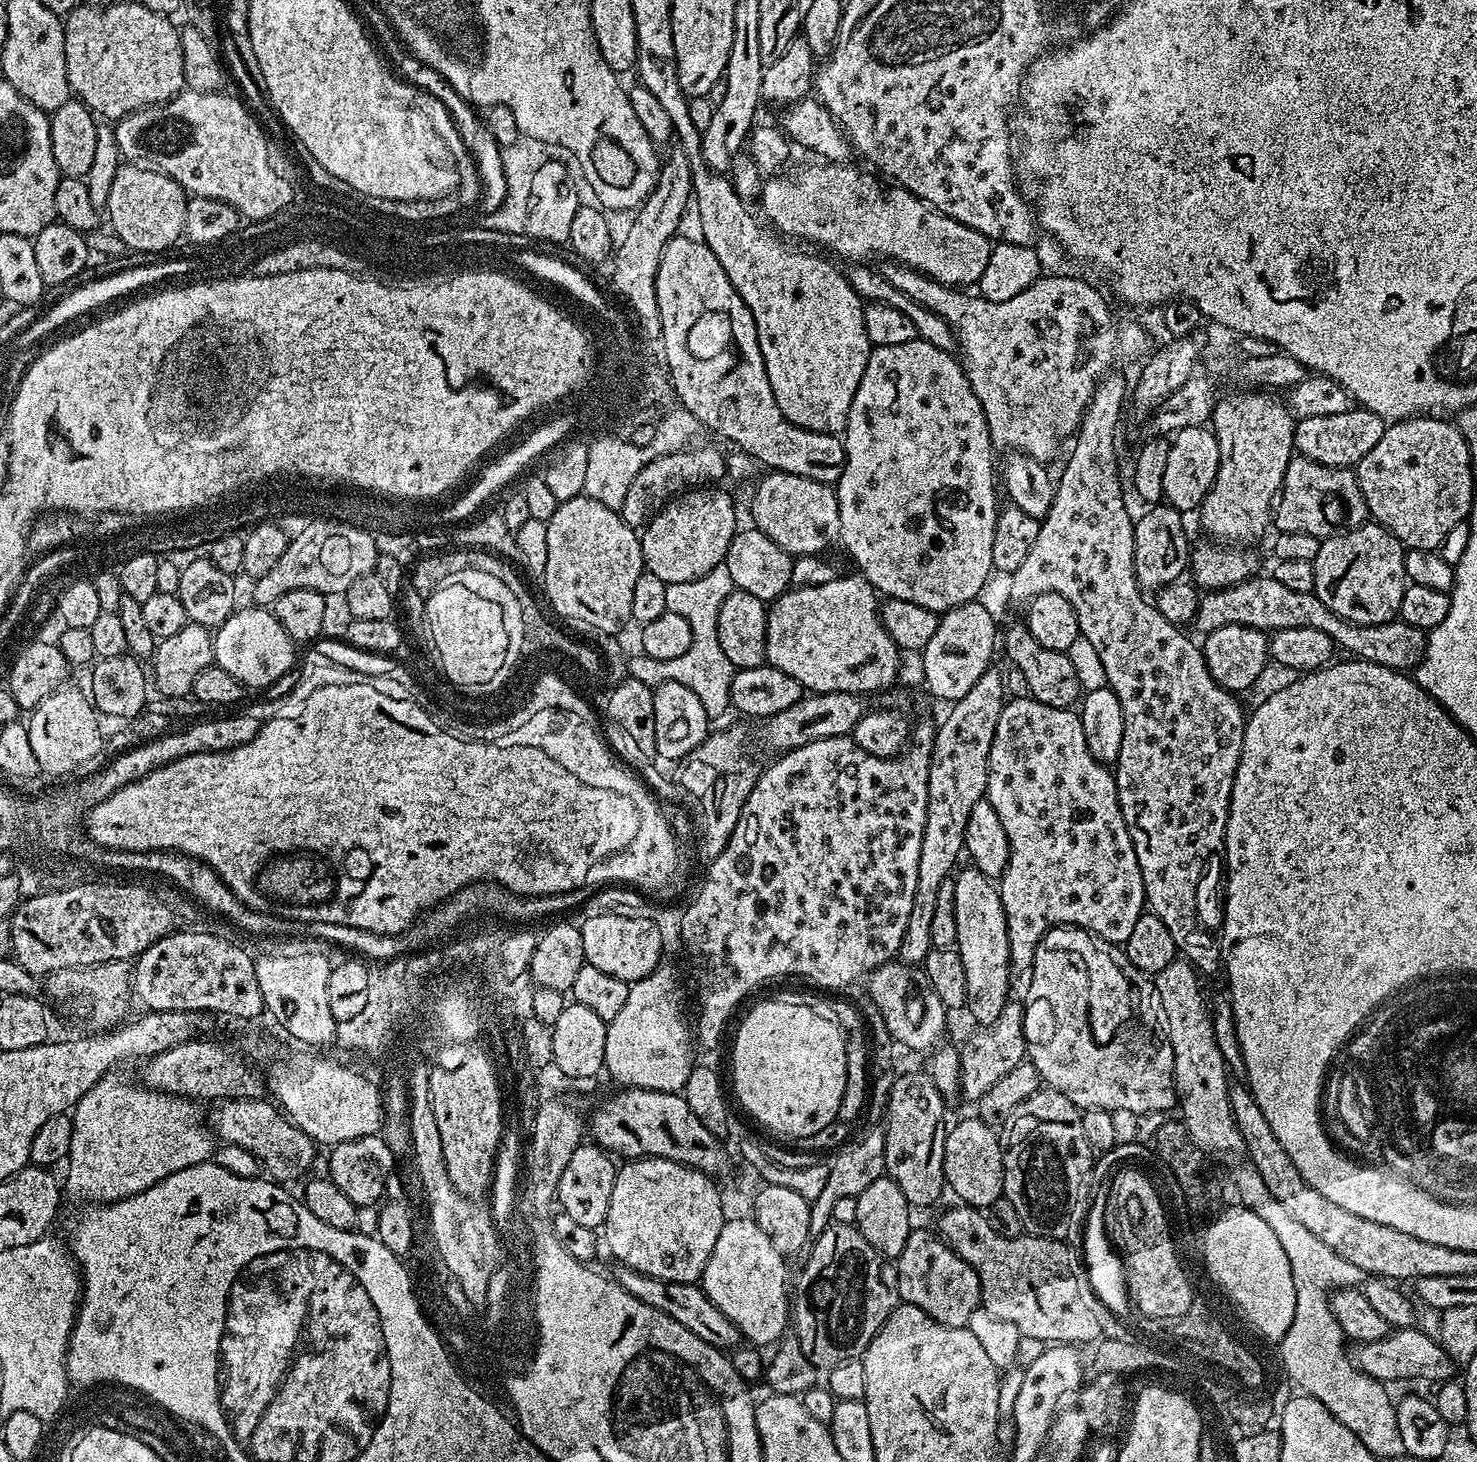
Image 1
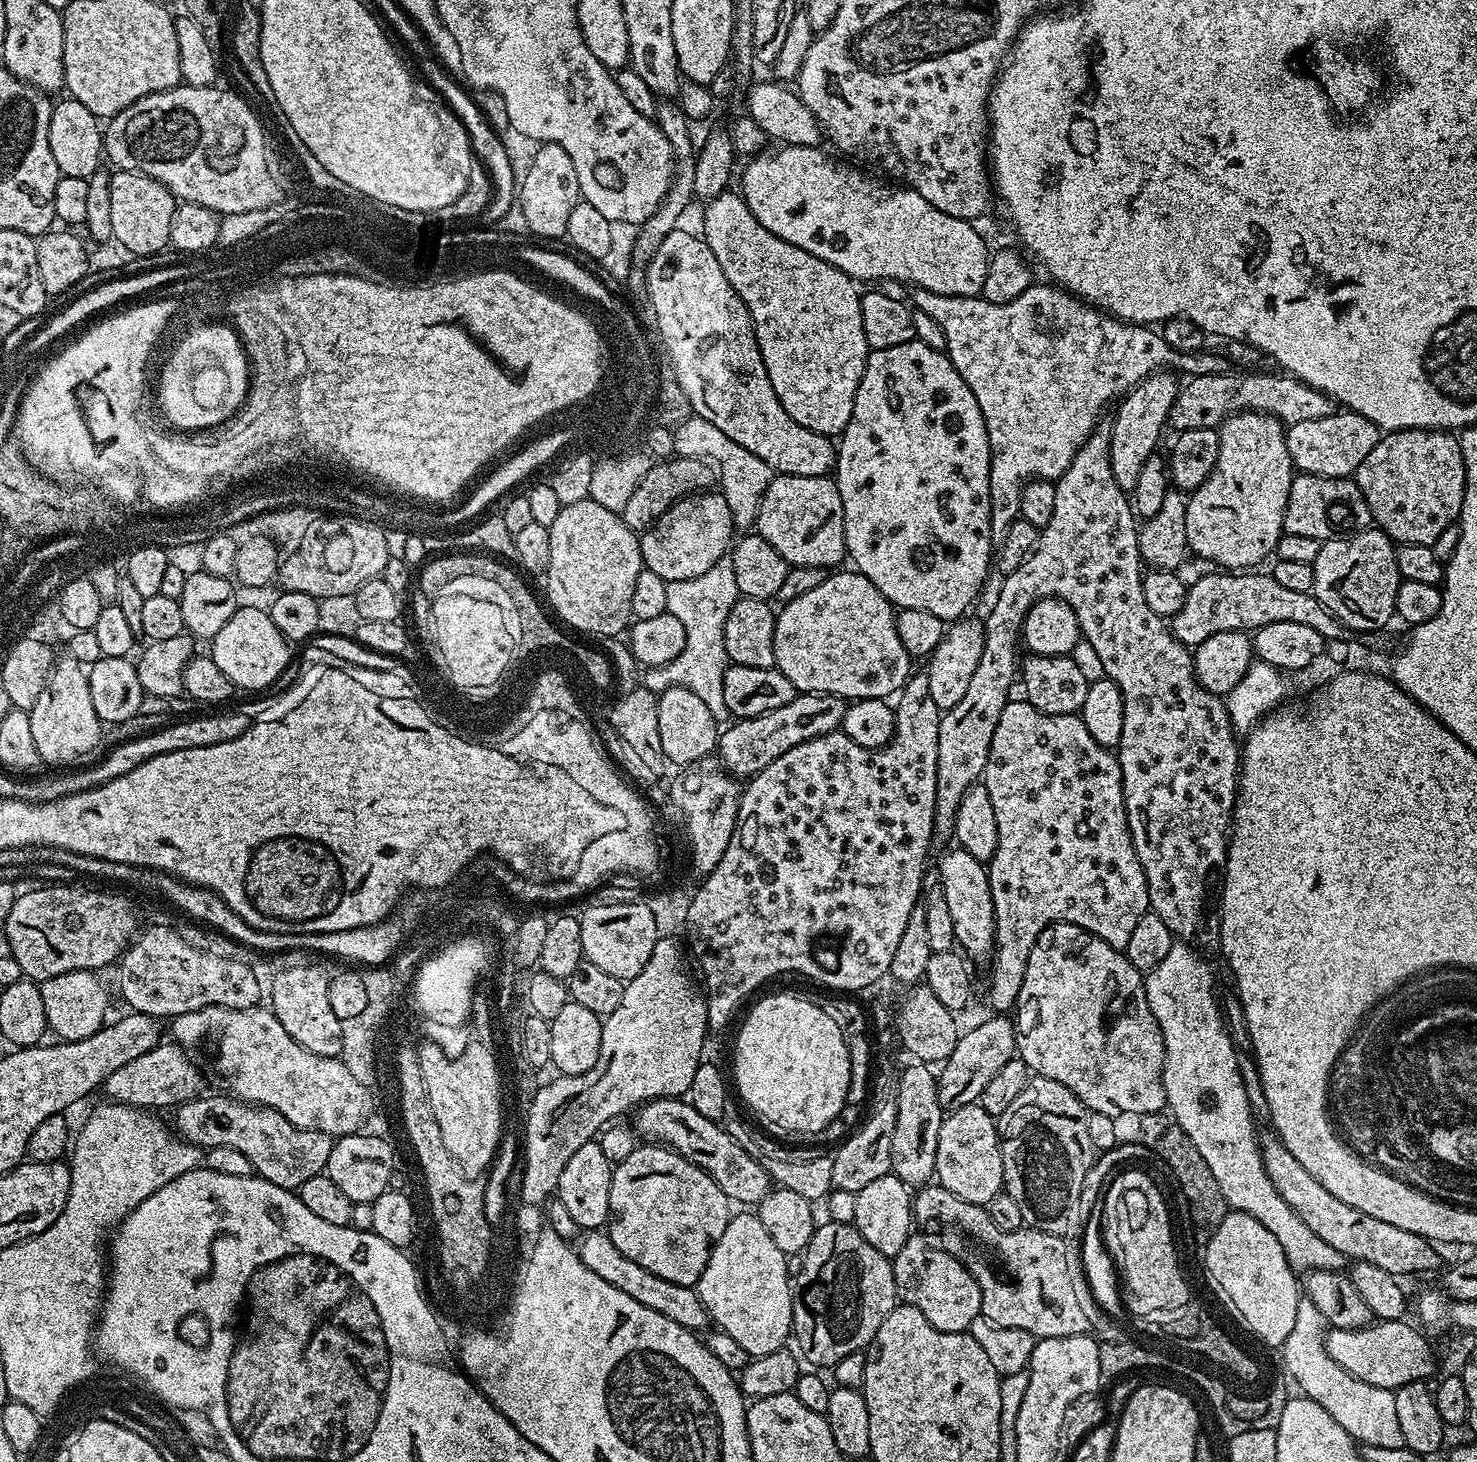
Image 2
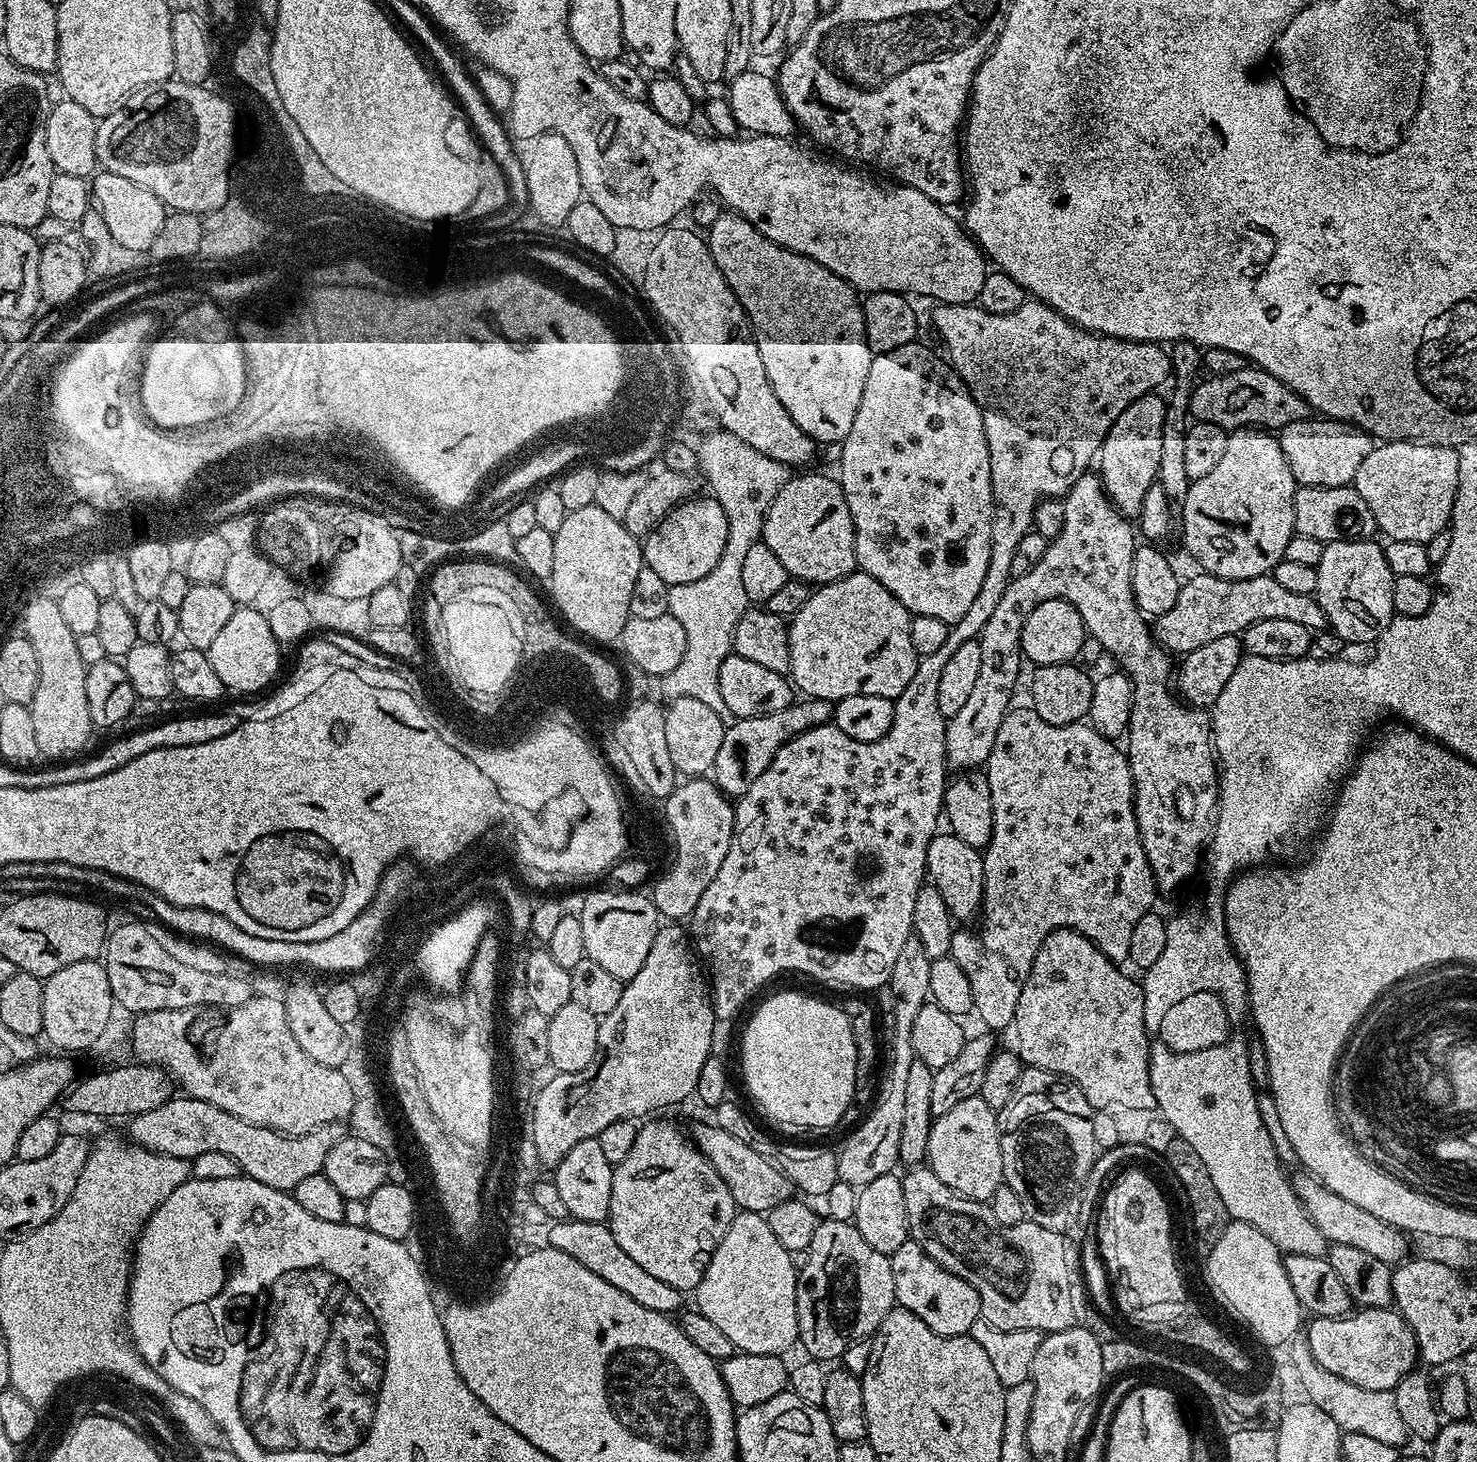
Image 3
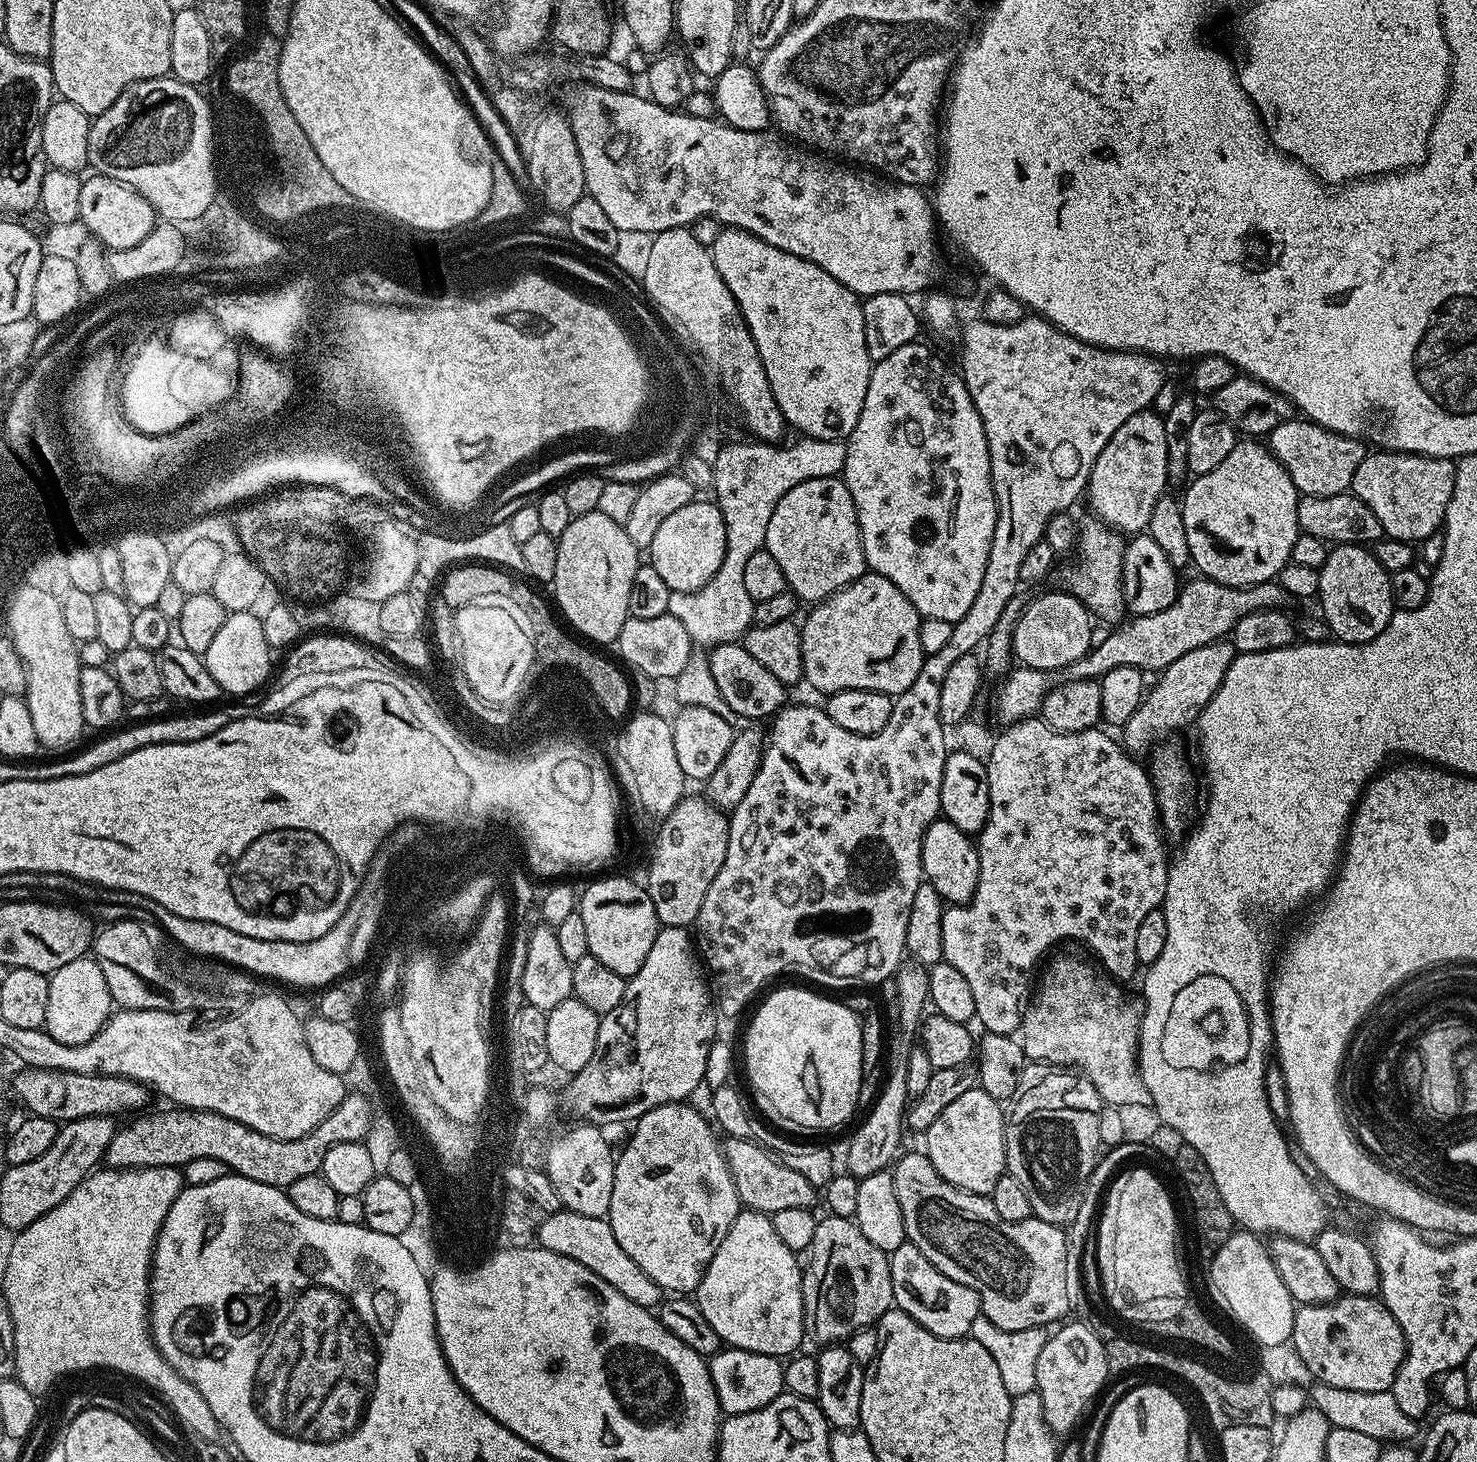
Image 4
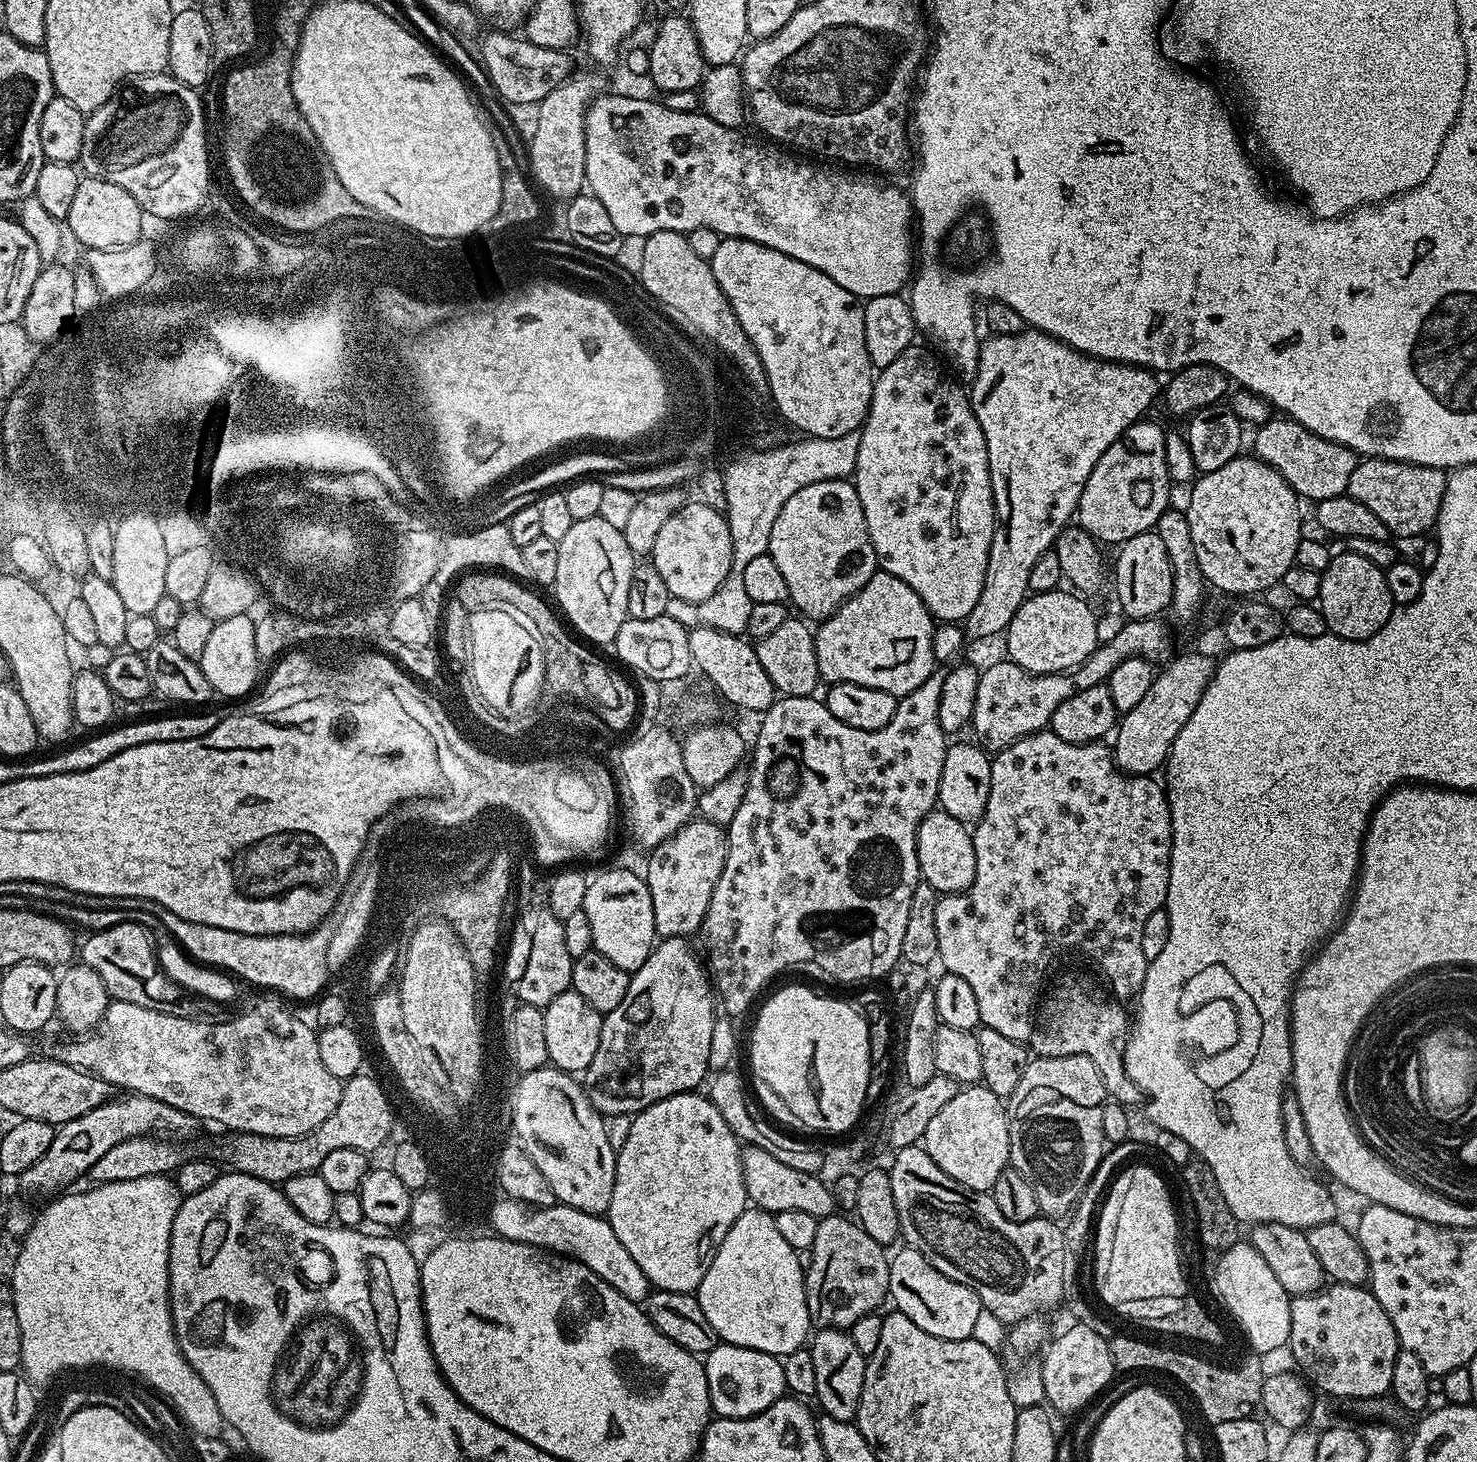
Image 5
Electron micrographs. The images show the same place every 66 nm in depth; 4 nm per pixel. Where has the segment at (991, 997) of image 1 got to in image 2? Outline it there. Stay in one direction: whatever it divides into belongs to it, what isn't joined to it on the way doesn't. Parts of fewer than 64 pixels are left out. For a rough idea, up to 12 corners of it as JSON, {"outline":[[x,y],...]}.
{"outline":[[958,846],[940,860],[938,886],[969,961],[996,946],[985,861]]}

